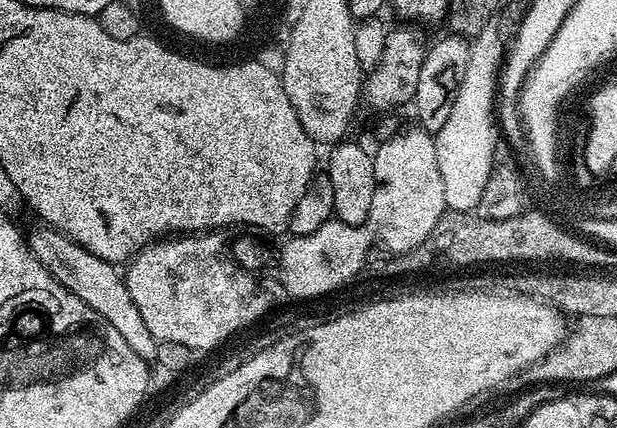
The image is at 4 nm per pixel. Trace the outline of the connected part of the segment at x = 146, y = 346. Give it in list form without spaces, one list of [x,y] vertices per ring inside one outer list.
[[[45,223],[36,224],[34,230],[28,233],[28,244],[32,255],[55,279],[72,295],[84,299],[96,315],[100,315],[116,331],[120,331],[120,336],[128,342],[128,347],[140,355],[147,363],[153,362],[157,355],[159,341],[148,331],[148,323],[144,323],[144,318],[140,315],[140,310],[136,308],[136,303],[132,303],[132,295],[128,295],[125,276],[120,272],[119,266],[113,261],[105,261],[92,251],[80,247],[80,243],[73,241],[68,235],[64,235],[59,229],[54,229]]]

